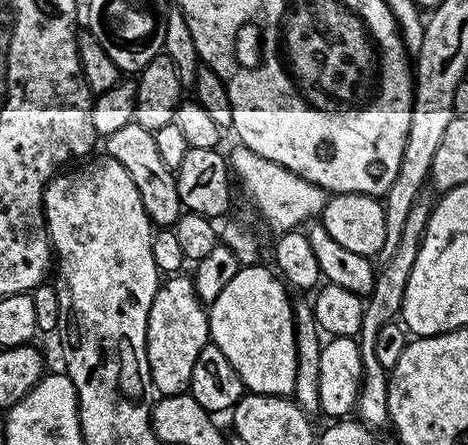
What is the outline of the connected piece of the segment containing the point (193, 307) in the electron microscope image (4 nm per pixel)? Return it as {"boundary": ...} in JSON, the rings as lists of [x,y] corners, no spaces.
{"boundary":[[[185,273],[168,276],[158,286],[151,301],[145,330],[145,348],[152,390],[158,396],[188,392],[191,369],[195,369],[195,361],[208,342],[209,312],[206,304],[197,296],[192,278]]]}

